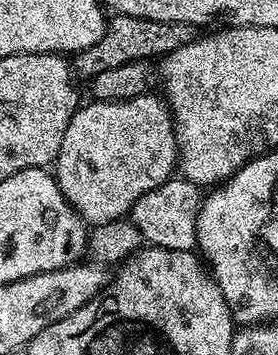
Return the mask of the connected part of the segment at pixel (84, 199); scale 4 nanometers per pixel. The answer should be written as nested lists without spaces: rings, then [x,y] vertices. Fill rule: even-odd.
[[[145,92],[121,102],[89,101],[89,106],[81,105],[77,109],[66,128],[66,136],[62,136],[62,148],[54,163],[54,177],[64,199],[89,227],[123,219],[137,200],[167,182],[177,169],[178,147],[172,111],[163,97],[152,93]]]

